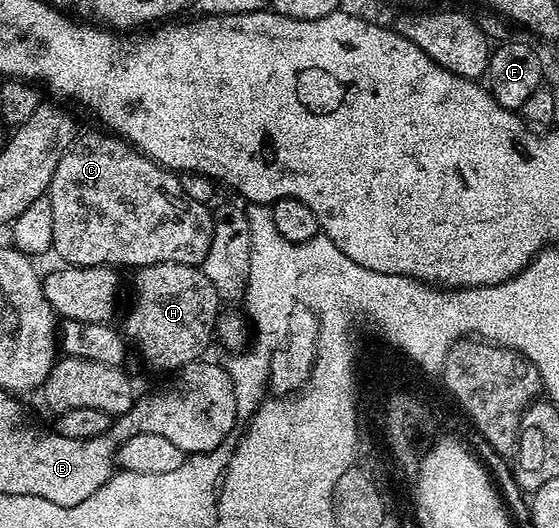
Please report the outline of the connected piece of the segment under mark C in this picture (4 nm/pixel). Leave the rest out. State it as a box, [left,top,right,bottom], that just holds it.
[47,130,213,269]

